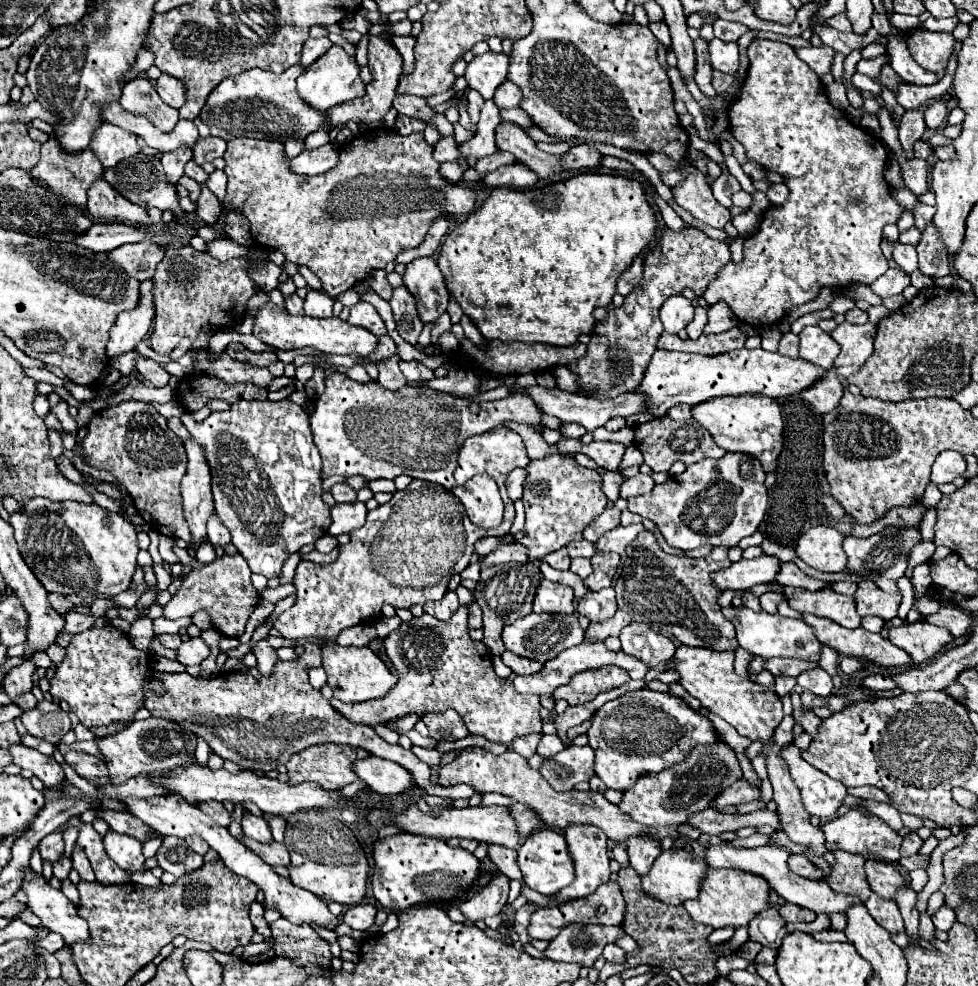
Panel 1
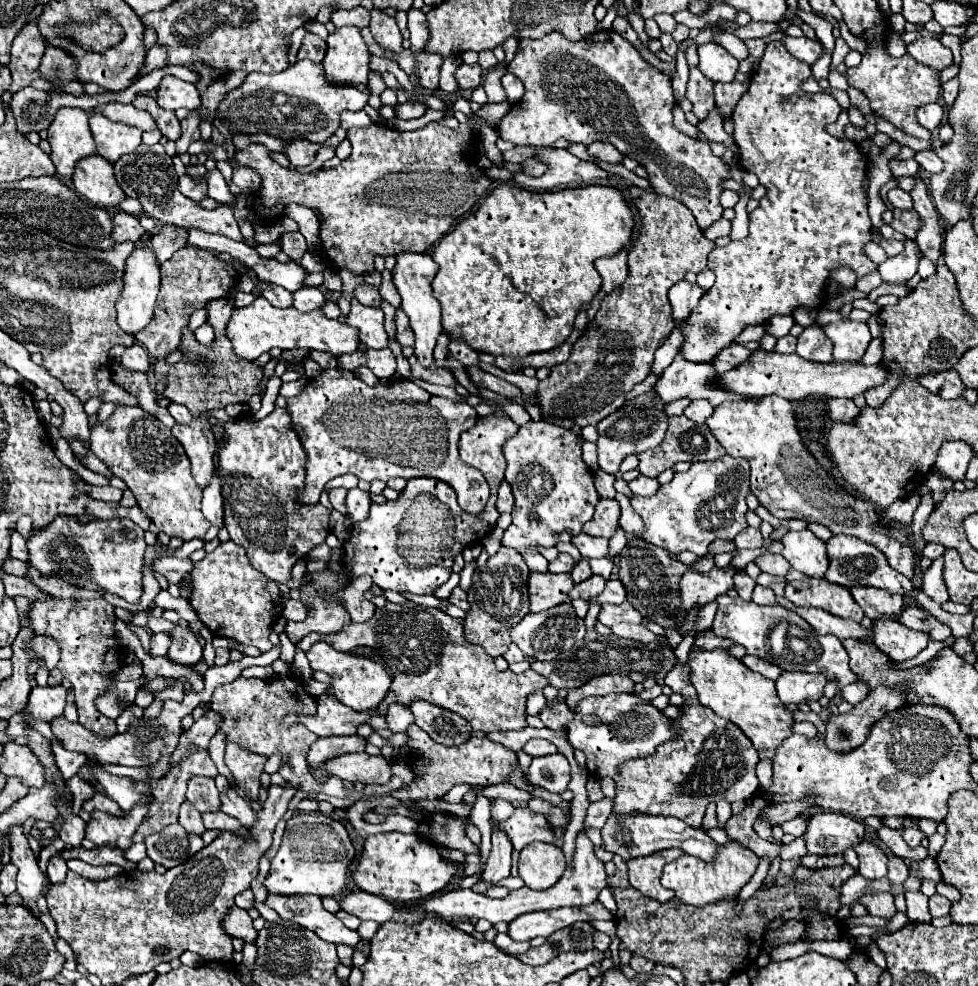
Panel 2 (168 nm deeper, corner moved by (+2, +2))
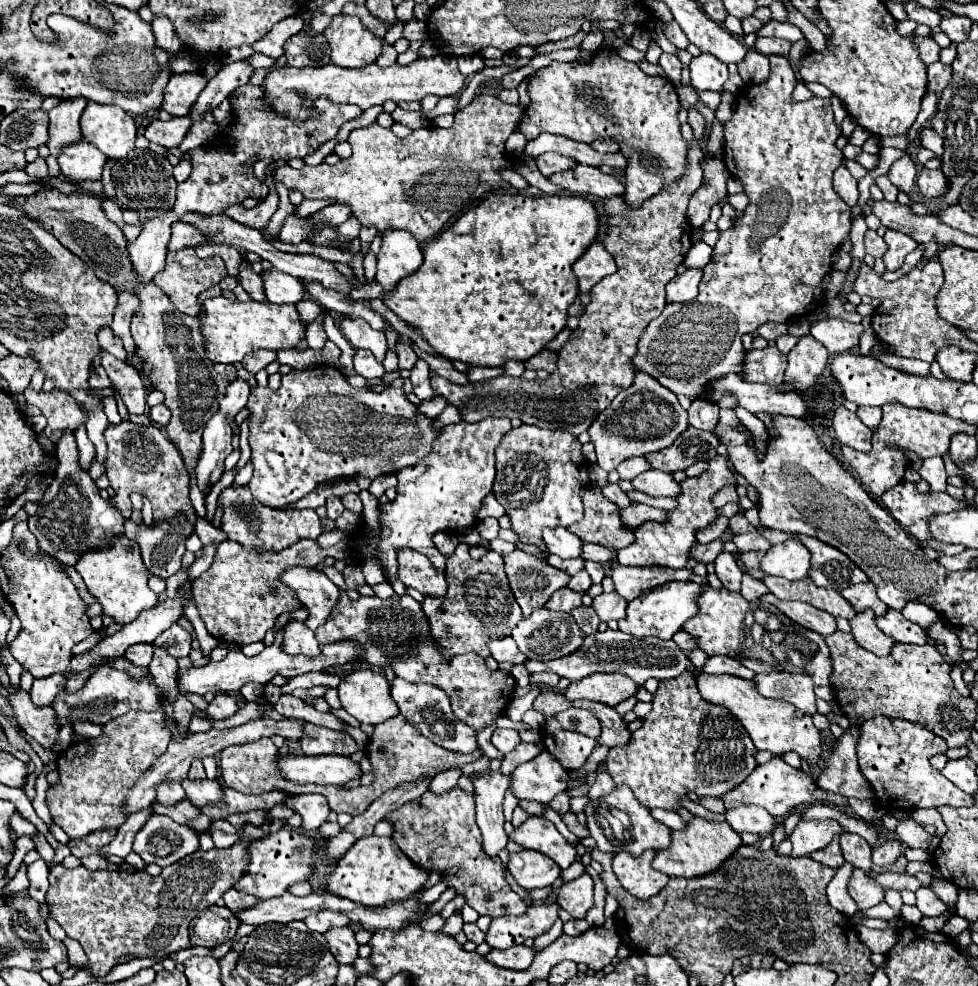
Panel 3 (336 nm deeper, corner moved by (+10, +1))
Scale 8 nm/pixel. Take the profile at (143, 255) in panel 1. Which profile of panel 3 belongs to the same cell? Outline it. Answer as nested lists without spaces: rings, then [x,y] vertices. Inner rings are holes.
[[[177,221],[171,227],[171,239],[169,239],[167,251],[179,251],[179,249],[187,249],[187,247],[197,247],[201,243],[205,243],[205,237],[201,233],[197,233],[195,227]]]

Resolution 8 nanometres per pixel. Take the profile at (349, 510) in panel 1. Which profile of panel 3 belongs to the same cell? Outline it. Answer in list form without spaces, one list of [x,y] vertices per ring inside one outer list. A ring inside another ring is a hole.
[[[347,493],[347,495],[343,495],[341,497],[343,499],[343,505],[345,505],[345,509],[347,511],[351,511],[351,513],[355,513],[355,515],[361,515],[361,499],[359,499],[359,495],[357,493]]]

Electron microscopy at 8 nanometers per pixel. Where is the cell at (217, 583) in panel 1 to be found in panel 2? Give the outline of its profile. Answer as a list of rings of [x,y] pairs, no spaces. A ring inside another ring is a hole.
[[[231,540],[221,542],[217,550],[195,564],[191,580],[189,602],[213,634],[235,638],[241,644],[253,644],[265,650],[263,640],[269,640],[271,626],[283,612],[283,598],[279,586],[251,566],[243,546],[237,546]]]

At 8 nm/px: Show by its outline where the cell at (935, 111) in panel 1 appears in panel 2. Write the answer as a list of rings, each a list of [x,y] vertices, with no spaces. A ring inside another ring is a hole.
[[[957,78],[945,82],[941,88],[943,88],[943,100],[945,100],[945,104],[951,106],[951,104],[955,102],[955,98],[957,98],[957,90],[959,90],[959,82],[957,82]]]

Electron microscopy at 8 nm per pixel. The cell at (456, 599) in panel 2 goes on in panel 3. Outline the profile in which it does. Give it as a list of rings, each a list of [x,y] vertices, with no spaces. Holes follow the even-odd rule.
[[[411,549],[399,553],[399,579],[423,595],[443,597],[447,593],[445,575],[437,573],[425,555]]]

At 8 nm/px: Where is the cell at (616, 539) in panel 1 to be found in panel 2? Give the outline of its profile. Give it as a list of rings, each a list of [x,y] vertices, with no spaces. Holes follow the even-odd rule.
[[[581,532],[581,534],[577,534],[577,538],[573,538],[571,544],[579,550],[579,554],[583,558],[591,560],[591,558],[603,558],[607,554],[609,540],[605,540],[605,538],[593,538],[593,536],[587,536],[587,534]]]

